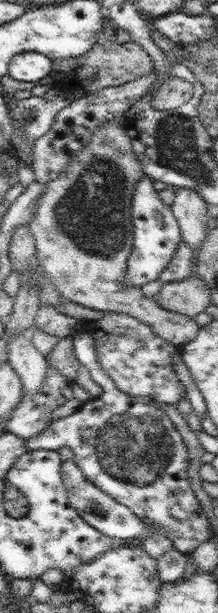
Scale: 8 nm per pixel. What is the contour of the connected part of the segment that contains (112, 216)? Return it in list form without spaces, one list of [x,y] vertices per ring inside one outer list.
[[[109,119],[93,131],[89,145],[85,145],[81,152],[69,157],[67,170],[61,171],[57,179],[45,183],[45,194],[39,195],[37,212],[31,215],[27,226],[35,240],[39,264],[49,275],[51,283],[57,287],[61,297],[87,308],[129,314],[149,325],[155,334],[167,342],[181,348],[191,342],[199,332],[200,326],[197,322],[191,317],[161,308],[154,298],[143,294],[141,287],[125,287],[127,262],[134,243],[133,192],[145,174],[141,162],[133,153],[131,137],[124,127],[123,120]]]

